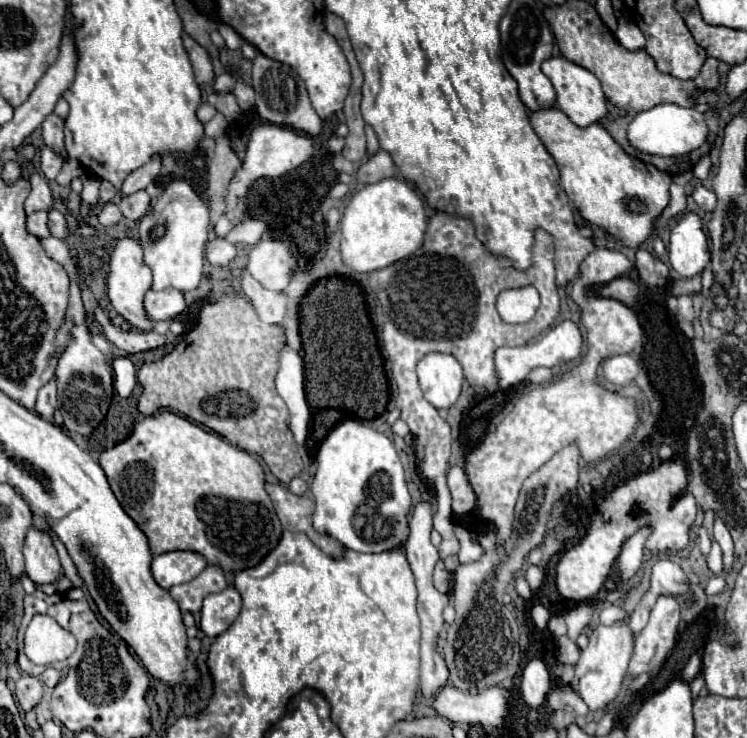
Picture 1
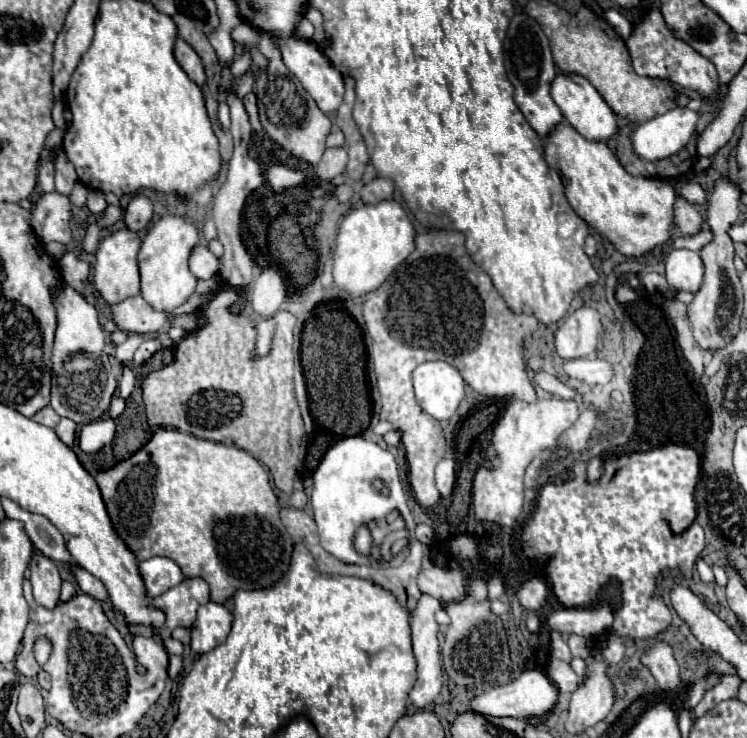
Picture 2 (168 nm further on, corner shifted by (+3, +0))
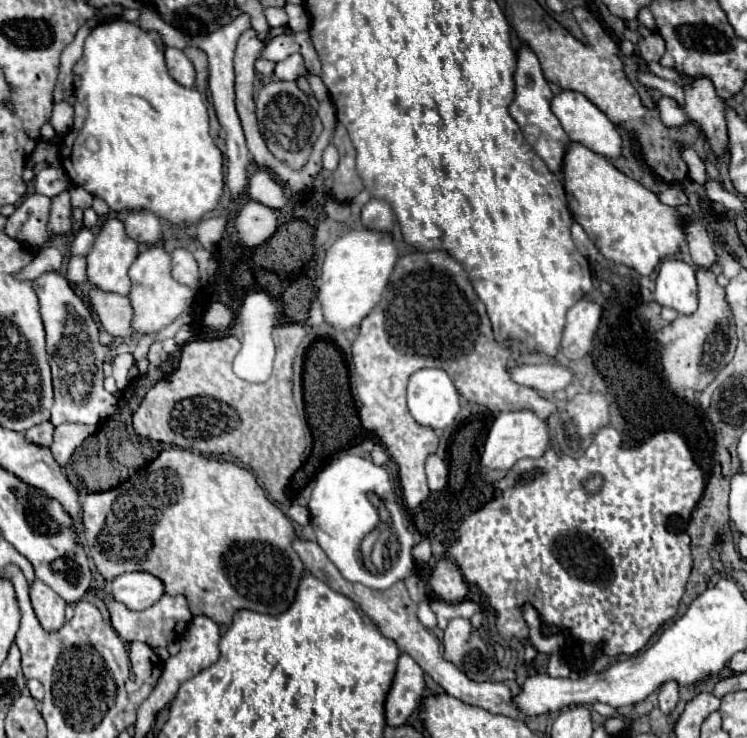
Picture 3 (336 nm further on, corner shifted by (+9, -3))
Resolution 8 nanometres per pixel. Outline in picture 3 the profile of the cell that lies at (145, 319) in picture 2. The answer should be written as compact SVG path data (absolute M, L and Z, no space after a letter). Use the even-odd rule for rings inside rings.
M100 288L90 290L90 306L98 314L102 328L112 336L128 338L132 336L130 320L132 320L132 306L126 296L104 292Z

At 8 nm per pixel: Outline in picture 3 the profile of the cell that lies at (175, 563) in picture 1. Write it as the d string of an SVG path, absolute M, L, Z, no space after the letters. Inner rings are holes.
M146 572L122 574L112 582L112 600L124 604L128 610L144 610L164 594L164 584Z

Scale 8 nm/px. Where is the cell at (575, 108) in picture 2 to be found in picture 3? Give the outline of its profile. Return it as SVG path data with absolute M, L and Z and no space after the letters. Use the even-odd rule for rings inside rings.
M564 90L558 96L554 96L552 112L560 120L564 132L572 138L572 142L578 142L578 144L590 148L592 152L602 154L602 156L606 156L610 160L614 160L614 158L618 158L622 154L622 138L620 138L616 126L586 96L578 94L578 92Z

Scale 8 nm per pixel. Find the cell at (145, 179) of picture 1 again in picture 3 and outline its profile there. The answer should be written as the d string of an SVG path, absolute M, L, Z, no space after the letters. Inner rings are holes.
M82 228L72 242L72 248L70 248L72 256L86 256L92 248L92 242L94 242L94 234L88 228Z

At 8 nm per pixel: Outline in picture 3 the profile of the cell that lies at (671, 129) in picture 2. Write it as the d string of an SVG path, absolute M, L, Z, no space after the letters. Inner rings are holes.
M662 96L658 102L656 102L656 108L660 112L660 120L664 126L668 128L676 128L676 126L682 126L688 122L688 116L684 114L684 110L680 108L680 104L670 98L670 96Z

